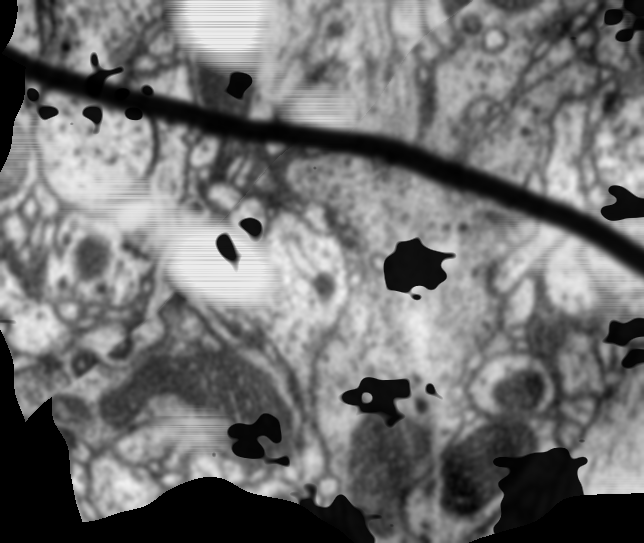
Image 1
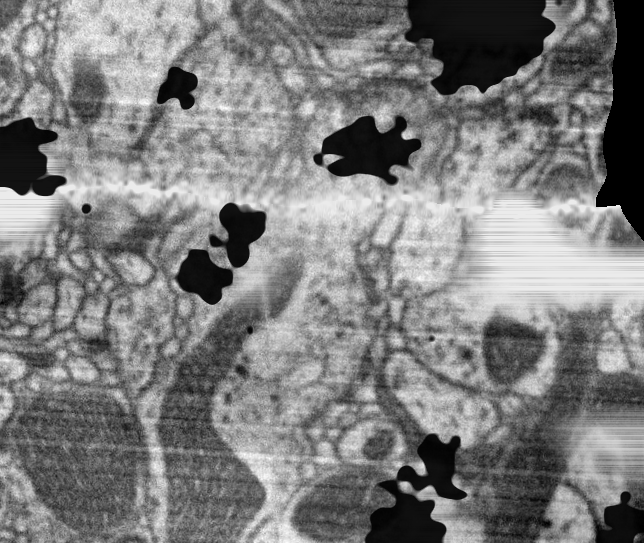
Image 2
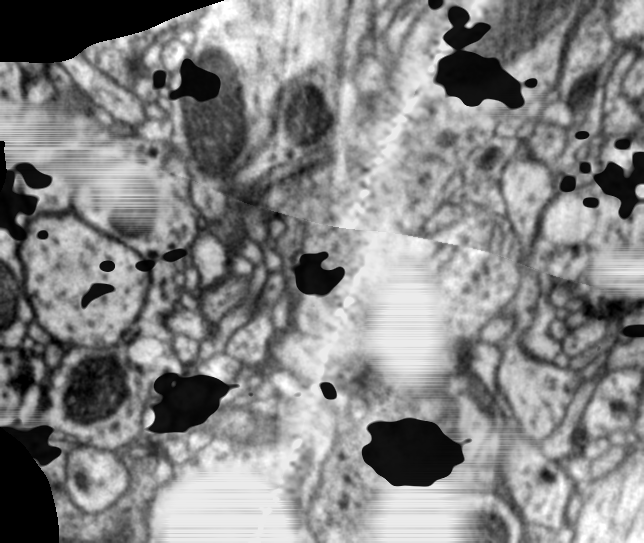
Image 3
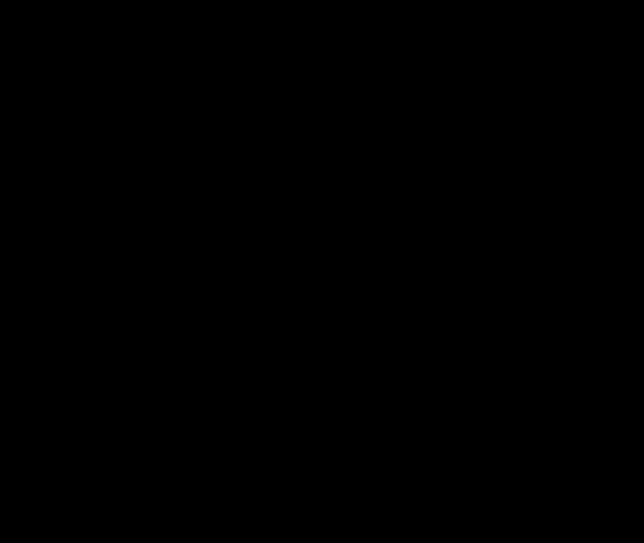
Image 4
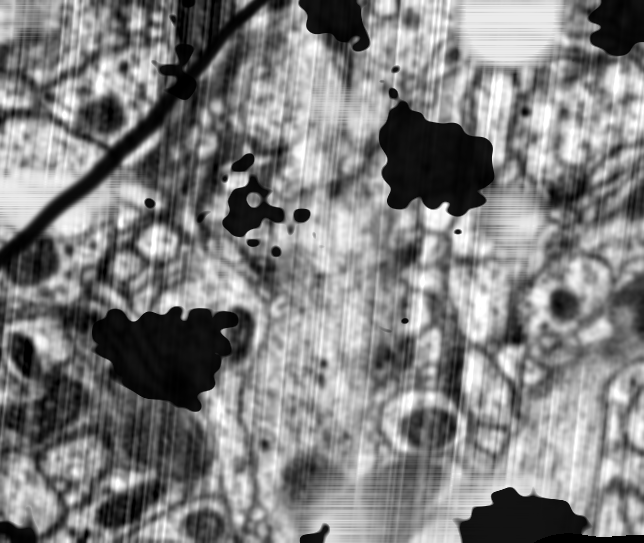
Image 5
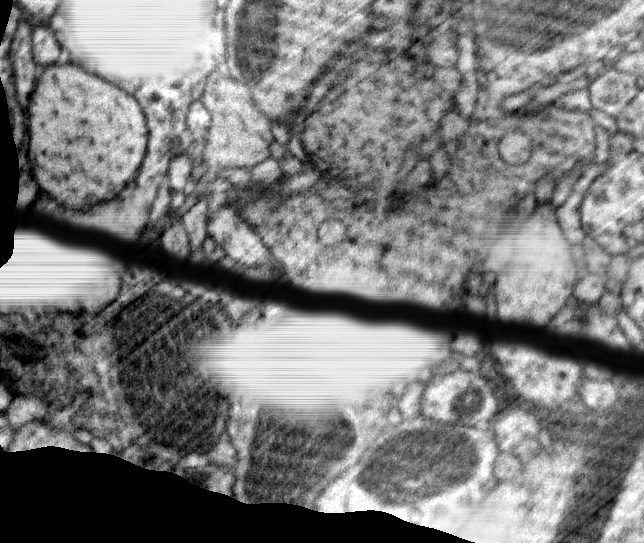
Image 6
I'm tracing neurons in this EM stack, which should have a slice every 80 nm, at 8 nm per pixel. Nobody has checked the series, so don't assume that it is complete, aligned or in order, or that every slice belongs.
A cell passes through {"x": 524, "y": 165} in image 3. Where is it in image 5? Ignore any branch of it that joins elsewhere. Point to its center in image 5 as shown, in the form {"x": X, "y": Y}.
{"x": 494, "y": 99}

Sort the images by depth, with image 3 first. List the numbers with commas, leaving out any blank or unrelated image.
3, 5, 1, 6, 2

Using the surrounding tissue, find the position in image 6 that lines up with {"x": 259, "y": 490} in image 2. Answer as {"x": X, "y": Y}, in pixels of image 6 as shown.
{"x": 341, "y": 434}

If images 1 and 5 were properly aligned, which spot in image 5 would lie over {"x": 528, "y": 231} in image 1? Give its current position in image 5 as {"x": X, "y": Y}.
{"x": 440, "y": 272}

